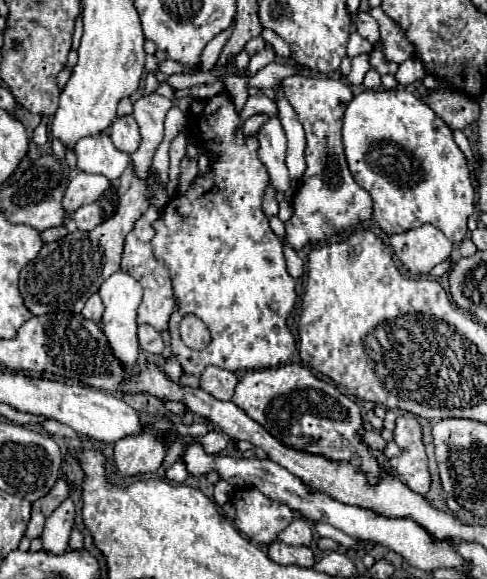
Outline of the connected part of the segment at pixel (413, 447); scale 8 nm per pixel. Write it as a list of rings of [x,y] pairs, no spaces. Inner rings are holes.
[[[397,417],[393,435],[397,445],[403,447],[403,455],[391,459],[389,467],[409,489],[425,495],[431,487],[431,475],[427,467],[425,445],[421,441],[421,425],[413,417]]]

